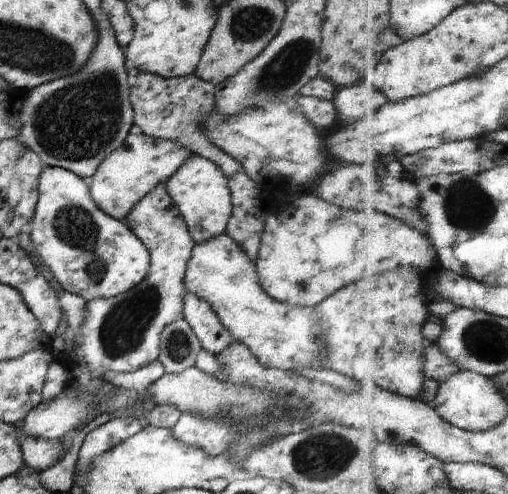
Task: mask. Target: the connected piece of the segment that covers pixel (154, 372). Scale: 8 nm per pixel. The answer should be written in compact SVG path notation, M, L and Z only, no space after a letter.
M157 359L139 369L131 372L105 371L103 381L111 383L116 388L133 389L133 391L145 391L151 383L157 381L165 373L163 365Z

